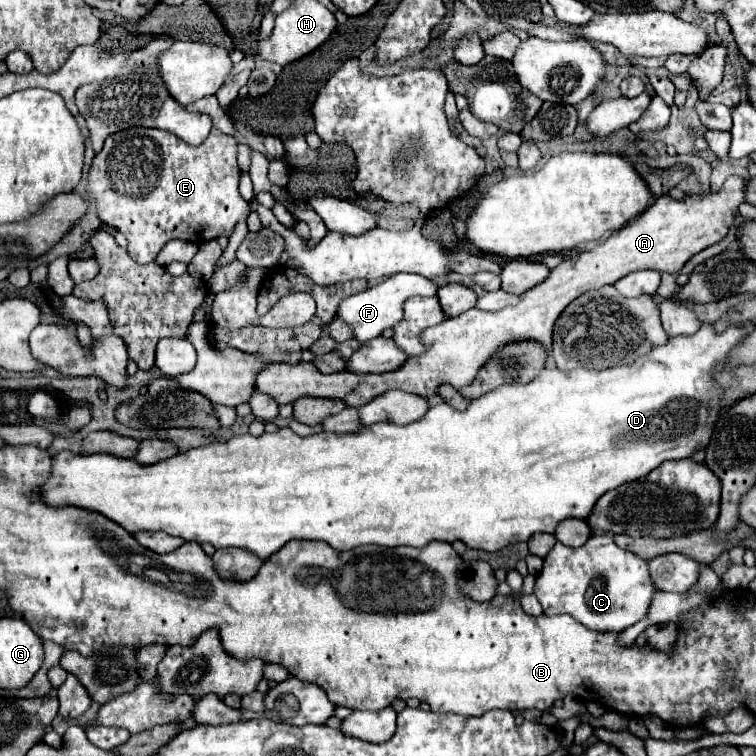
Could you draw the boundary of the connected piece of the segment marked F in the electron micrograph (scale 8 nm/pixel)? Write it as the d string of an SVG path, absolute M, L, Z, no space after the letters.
M396 274L396 276L390 276L388 280L372 286L372 288L364 290L364 292L346 296L340 302L336 316L342 318L352 328L352 334L358 342L368 342L368 340L380 336L382 330L392 328L394 324L398 324L402 320L402 304L406 298L418 296L418 294L420 296L436 296L436 290L438 290L438 286L432 280L426 280L424 276Z

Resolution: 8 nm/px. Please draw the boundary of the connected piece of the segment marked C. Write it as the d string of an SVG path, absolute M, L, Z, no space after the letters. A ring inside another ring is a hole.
M592 534L588 542L578 548L564 546L562 542L554 544L554 548L544 558L544 568L536 578L534 594L540 600L544 614L548 616L570 614L574 620L584 624L588 630L602 632L602 634L618 634L648 616L652 598L658 594L658 588L652 582L650 568L644 558L640 558L638 554L630 550L626 552L618 548L612 534Z

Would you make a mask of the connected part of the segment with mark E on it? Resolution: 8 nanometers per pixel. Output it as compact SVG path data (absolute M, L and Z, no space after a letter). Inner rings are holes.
M128 128L106 138L104 148L96 154L88 172L86 190L96 202L98 218L120 230L128 238L128 254L138 264L148 264L158 256L168 240L186 240L202 244L220 236L230 238L236 224L250 214L248 202L238 192L240 170L236 164L236 140L218 128L200 146L176 140L174 134L156 128Z

